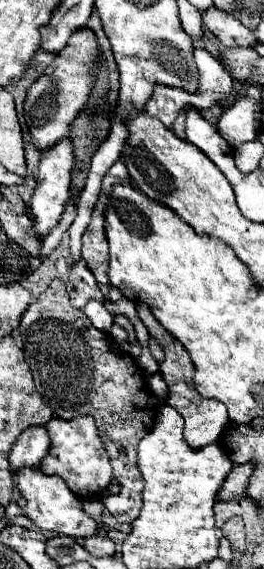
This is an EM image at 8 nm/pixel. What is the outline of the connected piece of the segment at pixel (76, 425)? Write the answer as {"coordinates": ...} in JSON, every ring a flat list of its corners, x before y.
{"coordinates":[[77,416,73,420,51,418,47,422,47,432,51,438,51,446,47,456,41,460,39,470,47,476,59,476,67,482,69,490,77,494,81,500,99,500,101,492,109,486,113,478,113,468,109,456,99,440,99,432,95,420,91,416]]}

